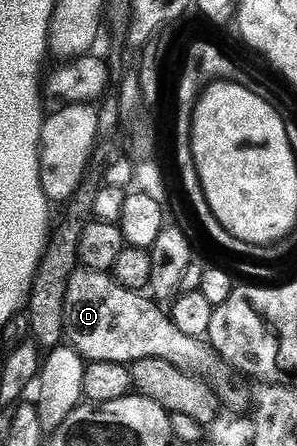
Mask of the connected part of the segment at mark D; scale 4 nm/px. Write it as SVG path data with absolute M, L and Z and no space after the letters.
M80 267L70 278L66 287L64 336L67 344L88 363L101 361L128 365L147 357L157 357L181 367L192 367L188 365L198 364L200 357L210 353L209 346L201 338L182 335L182 331L174 327L171 316L165 310L163 313L158 306L160 305L151 296L135 289L122 287L115 277L107 272Z

